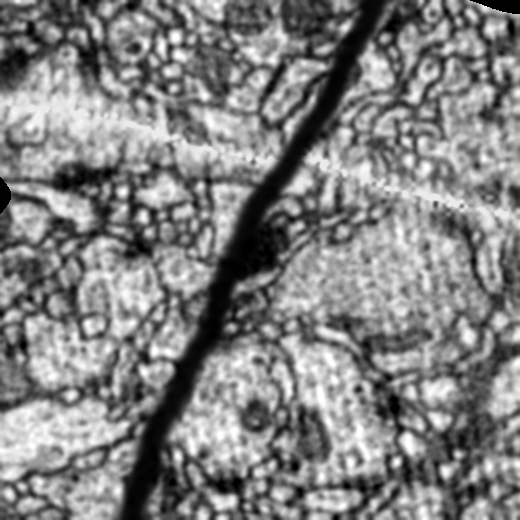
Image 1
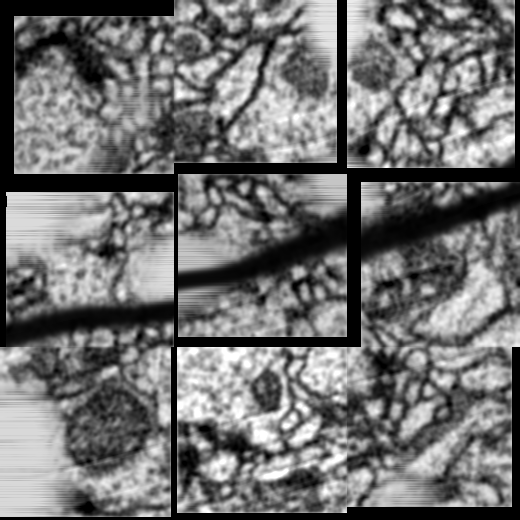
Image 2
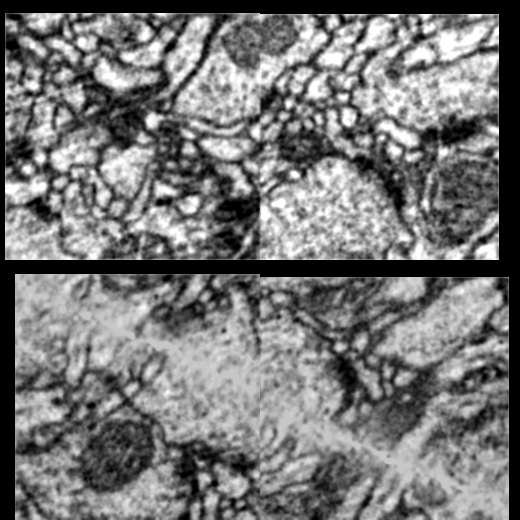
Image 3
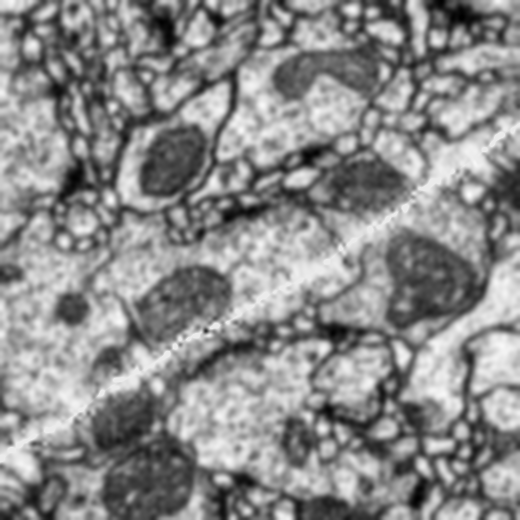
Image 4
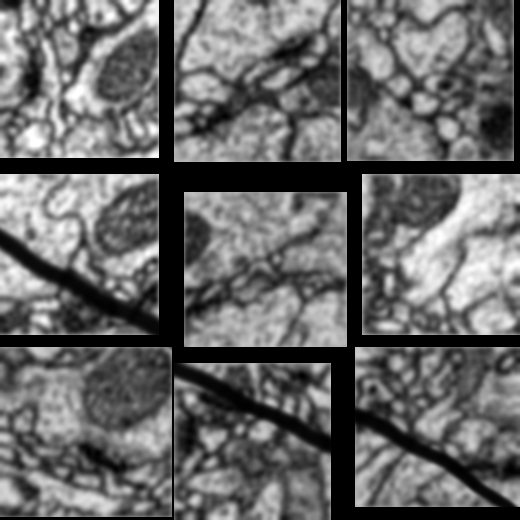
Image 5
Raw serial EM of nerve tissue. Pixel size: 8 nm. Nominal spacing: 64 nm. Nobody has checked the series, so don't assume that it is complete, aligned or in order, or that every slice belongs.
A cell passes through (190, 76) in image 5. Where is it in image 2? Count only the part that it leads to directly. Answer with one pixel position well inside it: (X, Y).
(289, 190)

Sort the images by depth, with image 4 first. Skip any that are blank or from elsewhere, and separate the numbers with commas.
4, 5, 2, 3, 1

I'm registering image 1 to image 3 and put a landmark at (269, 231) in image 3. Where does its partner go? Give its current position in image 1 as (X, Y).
(337, 269)

